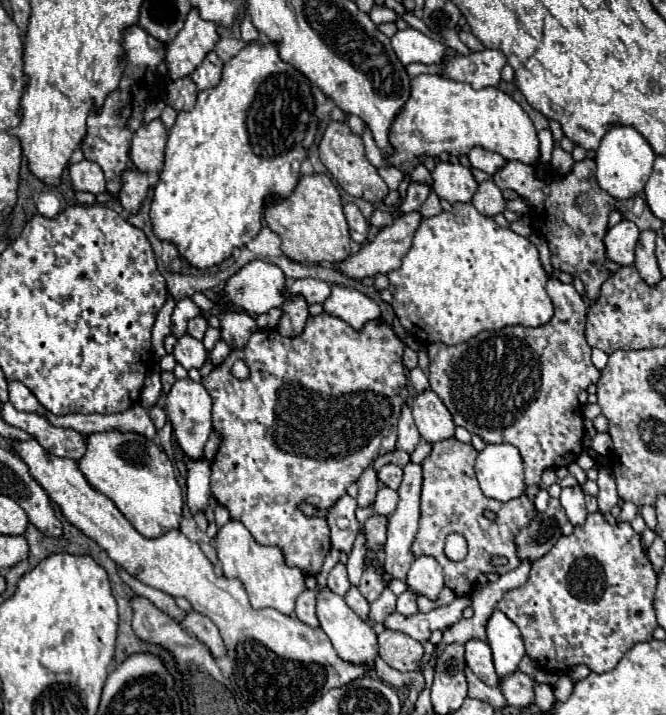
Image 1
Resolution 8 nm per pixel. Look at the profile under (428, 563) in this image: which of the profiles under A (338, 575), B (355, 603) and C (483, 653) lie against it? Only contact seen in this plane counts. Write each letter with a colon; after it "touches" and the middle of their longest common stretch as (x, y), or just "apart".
A: apart
B: apart
C: apart

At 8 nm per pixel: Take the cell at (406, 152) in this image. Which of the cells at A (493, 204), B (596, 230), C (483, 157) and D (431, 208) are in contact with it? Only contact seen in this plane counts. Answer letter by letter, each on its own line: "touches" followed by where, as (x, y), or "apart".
A: apart
B: touches (521, 161)
C: touches (488, 151)
D: apart

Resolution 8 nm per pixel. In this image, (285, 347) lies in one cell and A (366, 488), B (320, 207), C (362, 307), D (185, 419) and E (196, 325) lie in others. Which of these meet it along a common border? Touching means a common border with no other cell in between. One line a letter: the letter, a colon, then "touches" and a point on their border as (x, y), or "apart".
A: touches (361, 473)
B: apart
C: touches (349, 324)
D: touches (211, 403)
E: apart

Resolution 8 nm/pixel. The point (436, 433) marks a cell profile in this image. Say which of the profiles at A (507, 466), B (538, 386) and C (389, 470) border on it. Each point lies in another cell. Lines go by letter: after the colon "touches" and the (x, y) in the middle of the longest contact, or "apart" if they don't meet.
A: apart
B: touches (445, 406)
C: apart

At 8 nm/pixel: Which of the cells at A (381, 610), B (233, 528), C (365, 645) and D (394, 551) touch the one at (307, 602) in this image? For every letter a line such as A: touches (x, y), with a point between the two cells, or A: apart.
A: apart
B: touches (296, 601)
C: touches (315, 609)
D: apart

